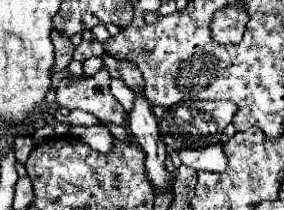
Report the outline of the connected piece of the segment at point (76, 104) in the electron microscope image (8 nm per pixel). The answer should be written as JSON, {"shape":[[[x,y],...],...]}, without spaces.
{"shape":[[[99,70],[95,76],[65,76],[57,88],[57,102],[69,110],[79,108],[95,114],[99,120],[115,122],[119,126],[127,124],[127,114],[123,106],[115,100],[109,90],[107,70]]]}

